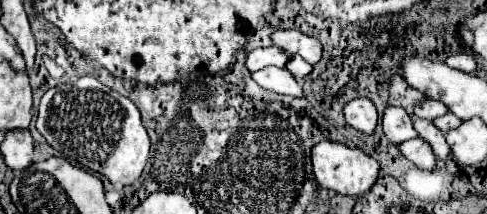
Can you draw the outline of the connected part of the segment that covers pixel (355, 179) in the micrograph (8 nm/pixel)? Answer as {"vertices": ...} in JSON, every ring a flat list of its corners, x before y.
{"vertices":[[320,141,316,147,312,147,312,165,314,165,316,181,324,189,336,191,340,195,352,195,352,197,368,193,380,171,380,165,372,157,368,157,364,151,350,149,334,141]]}

